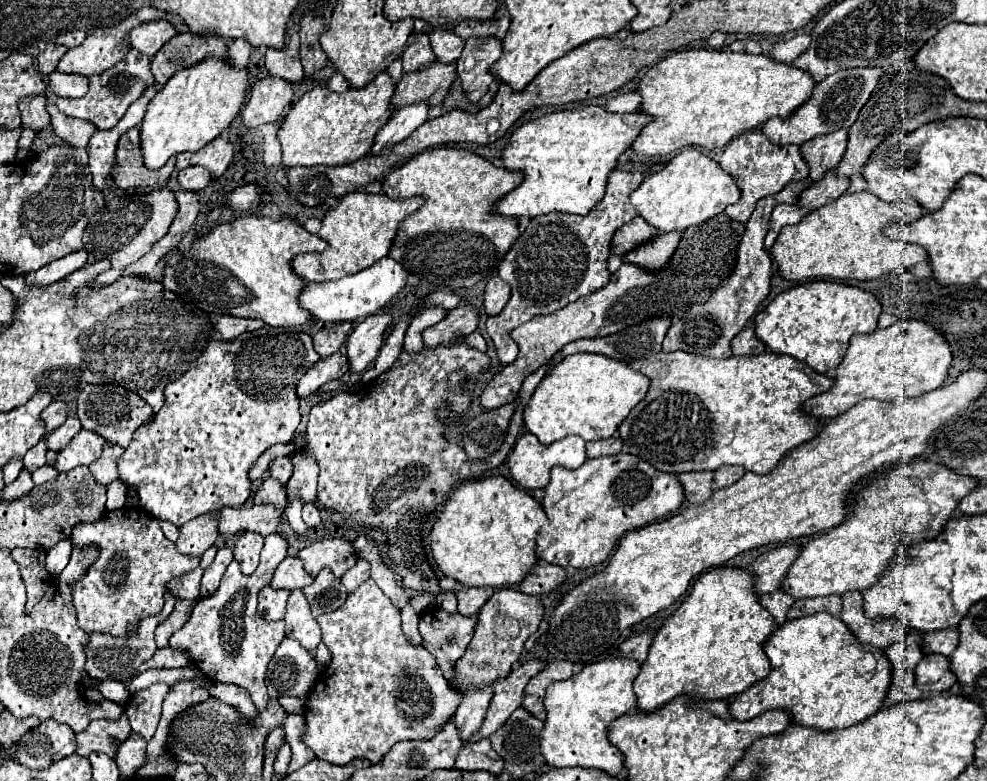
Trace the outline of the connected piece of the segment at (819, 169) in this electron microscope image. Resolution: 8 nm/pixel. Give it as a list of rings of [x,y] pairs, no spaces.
[[[838,129],[834,133],[822,135],[822,137],[814,137],[808,143],[804,143],[802,149],[802,159],[806,159],[806,165],[810,169],[810,179],[822,179],[822,175],[828,169],[834,169],[844,151],[846,151],[846,139],[848,139],[848,131],[846,129]]]

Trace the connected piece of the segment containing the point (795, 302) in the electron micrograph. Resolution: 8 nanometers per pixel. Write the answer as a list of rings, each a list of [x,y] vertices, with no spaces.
[[[810,281],[780,293],[762,313],[756,315],[756,337],[772,351],[786,353],[810,365],[816,373],[834,371],[854,333],[872,333],[882,313],[878,299],[852,285],[834,281]]]

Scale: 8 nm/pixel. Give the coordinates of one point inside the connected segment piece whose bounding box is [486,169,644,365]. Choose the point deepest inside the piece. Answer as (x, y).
(559, 257)

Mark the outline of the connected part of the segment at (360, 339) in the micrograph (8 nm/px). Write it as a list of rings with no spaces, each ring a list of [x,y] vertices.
[[[386,311],[382,315],[370,315],[350,333],[346,341],[346,357],[350,363],[350,373],[360,373],[372,365],[384,341],[384,333],[392,323],[392,315]]]

